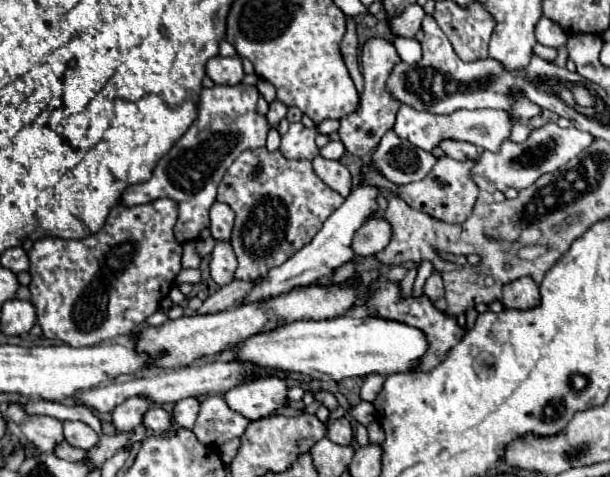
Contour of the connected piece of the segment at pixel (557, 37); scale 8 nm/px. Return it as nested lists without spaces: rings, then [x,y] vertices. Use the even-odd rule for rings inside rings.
[[[540,17],[540,21],[536,23],[536,39],[538,43],[548,47],[562,47],[566,43],[566,33],[558,27],[558,23]]]

